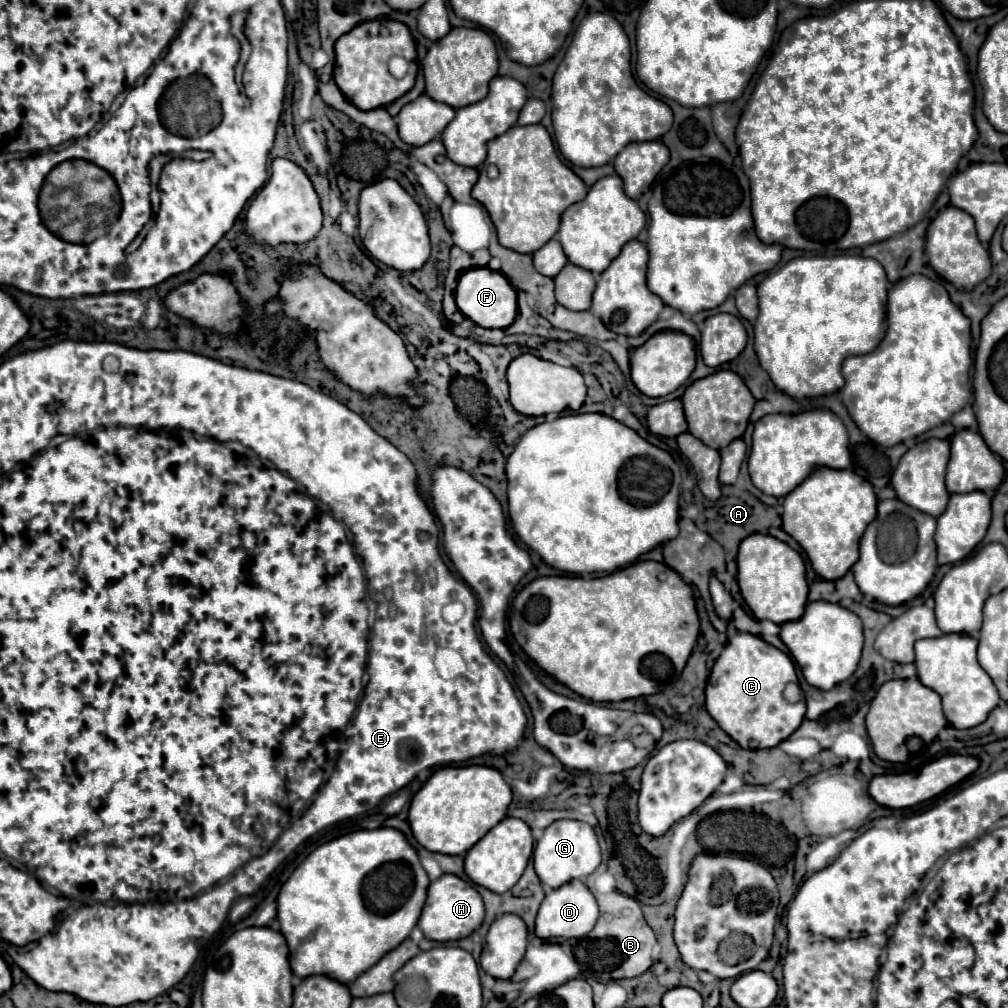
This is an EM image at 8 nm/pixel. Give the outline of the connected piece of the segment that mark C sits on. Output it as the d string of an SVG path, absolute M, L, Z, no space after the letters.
M737 631L729 639L729 643L725 645L725 649L721 651L721 655L717 657L717 661L711 669L709 683L705 689L705 697L707 697L705 707L707 707L709 715L719 723L719 727L733 741L737 741L743 749L777 747L783 739L787 739L801 725L801 721L805 717L805 703L787 703L787 699L783 697L783 689L787 683L797 683L795 665L789 659L789 655L785 655L783 651L769 645L767 641L763 641L757 635Z

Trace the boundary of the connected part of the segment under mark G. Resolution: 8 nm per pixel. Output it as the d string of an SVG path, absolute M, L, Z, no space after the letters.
M563 819L563 821L551 823L545 829L543 837L537 841L533 851L535 873L545 889L557 889L569 883L571 879L585 879L599 867L599 863L601 863L601 851L599 851L597 835L593 827L583 821Z

